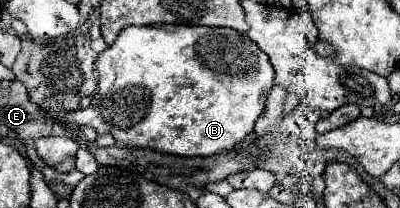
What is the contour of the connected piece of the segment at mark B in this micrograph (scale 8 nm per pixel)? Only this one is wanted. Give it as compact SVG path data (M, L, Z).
M147 25L147 27L125 27L119 37L115 39L115 43L111 47L107 47L97 63L95 69L99 73L99 87L97 93L93 95L93 101L87 109L75 111L73 115L65 115L61 121L69 123L69 127L83 127L83 125L91 125L99 135L103 131L111 133L117 139L117 145L123 143L127 147L151 147L155 151L163 151L163 153L171 153L171 155L181 155L181 157L207 157L207 155L217 155L221 151L233 149L237 147L255 127L257 117L263 113L265 109L265 99L269 89L273 87L273 65L269 63L269 57L247 37L247 33L239 33L233 29L223 29L223 27L199 27L199 25Z

